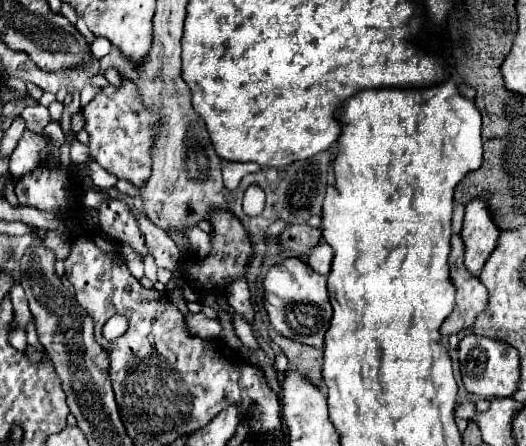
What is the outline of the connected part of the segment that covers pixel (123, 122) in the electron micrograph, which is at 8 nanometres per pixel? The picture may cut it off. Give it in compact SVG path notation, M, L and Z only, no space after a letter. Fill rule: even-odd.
M124 82L120 88L106 86L86 108L86 130L90 134L90 156L108 172L118 178L130 180L134 186L142 186L150 178L150 142L152 124L158 122L140 102L134 84Z

